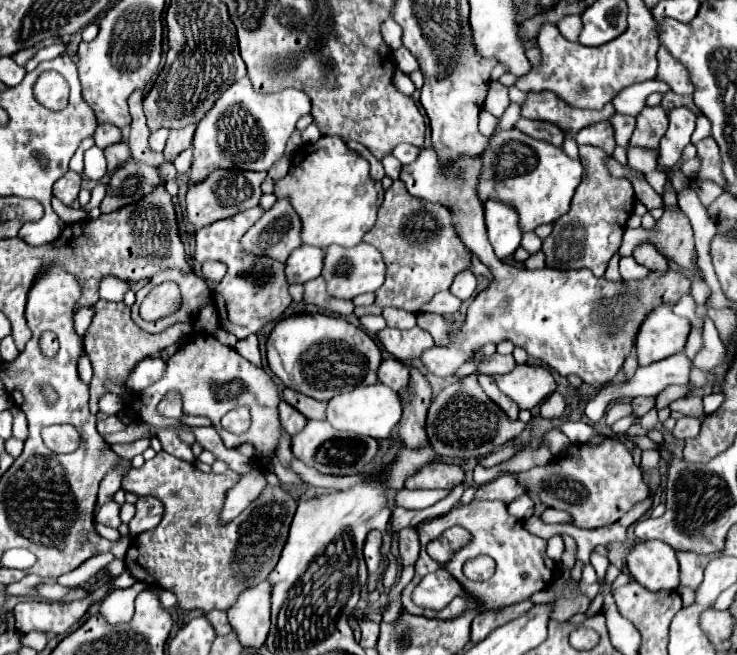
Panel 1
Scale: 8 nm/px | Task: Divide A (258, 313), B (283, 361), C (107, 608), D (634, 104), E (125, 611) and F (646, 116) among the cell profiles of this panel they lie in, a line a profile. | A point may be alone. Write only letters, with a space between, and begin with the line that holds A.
A
B
C E
D
F

